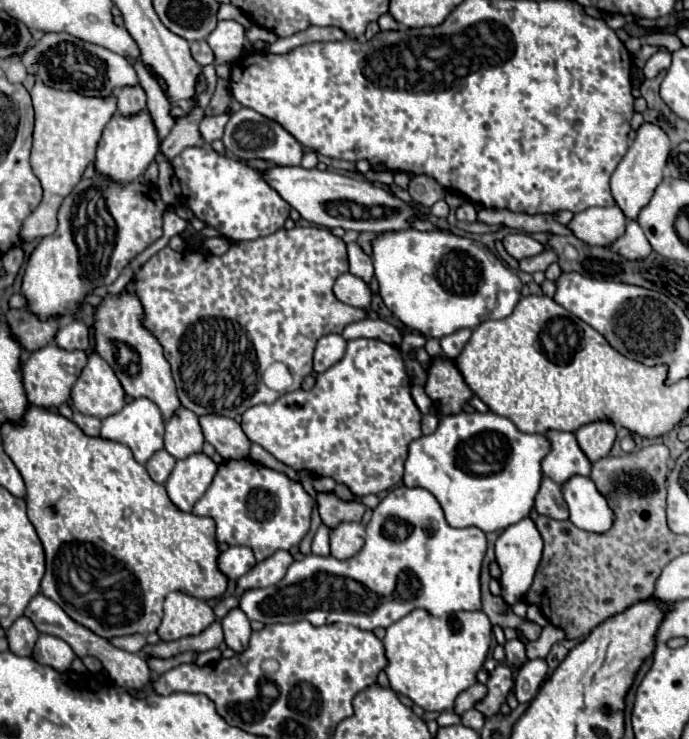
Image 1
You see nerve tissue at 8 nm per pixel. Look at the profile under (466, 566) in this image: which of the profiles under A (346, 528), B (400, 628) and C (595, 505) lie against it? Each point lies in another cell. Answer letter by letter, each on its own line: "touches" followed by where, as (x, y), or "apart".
A: touches (356, 553)
B: touches (411, 611)
C: apart

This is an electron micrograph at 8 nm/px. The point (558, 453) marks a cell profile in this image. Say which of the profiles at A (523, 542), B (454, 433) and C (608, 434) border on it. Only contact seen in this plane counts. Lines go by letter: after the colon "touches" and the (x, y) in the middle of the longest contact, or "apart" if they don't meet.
A: apart
B: touches (545, 454)
C: touches (581, 448)

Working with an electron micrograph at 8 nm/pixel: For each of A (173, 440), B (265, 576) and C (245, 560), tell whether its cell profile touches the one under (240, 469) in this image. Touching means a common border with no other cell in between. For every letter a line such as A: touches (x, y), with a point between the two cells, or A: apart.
A: apart
B: touches (272, 553)
C: touches (247, 547)

